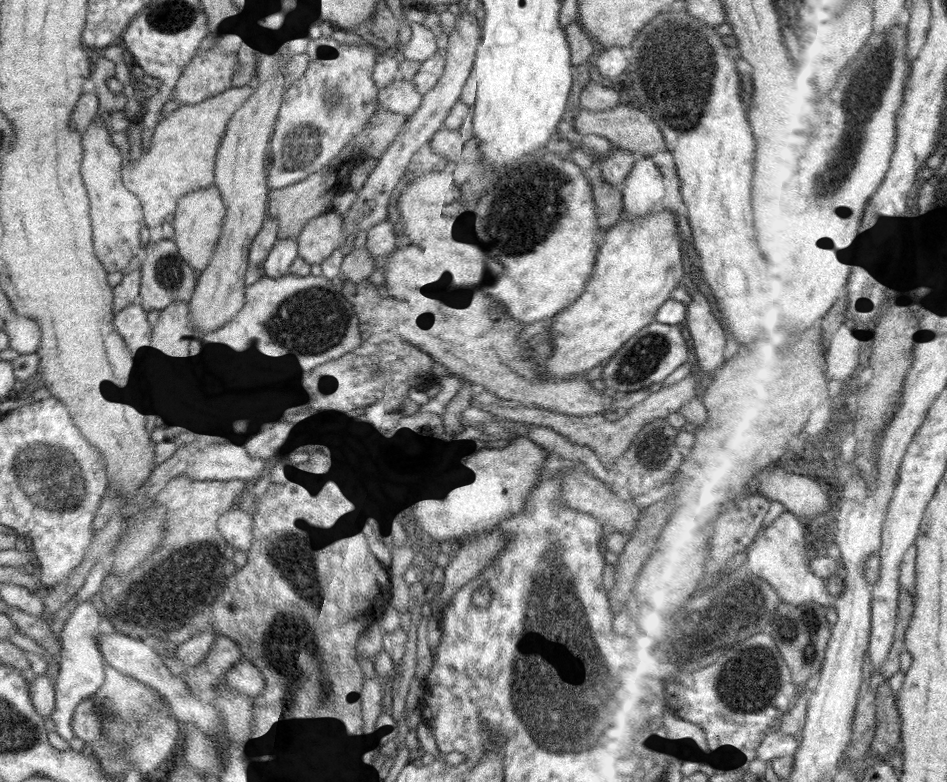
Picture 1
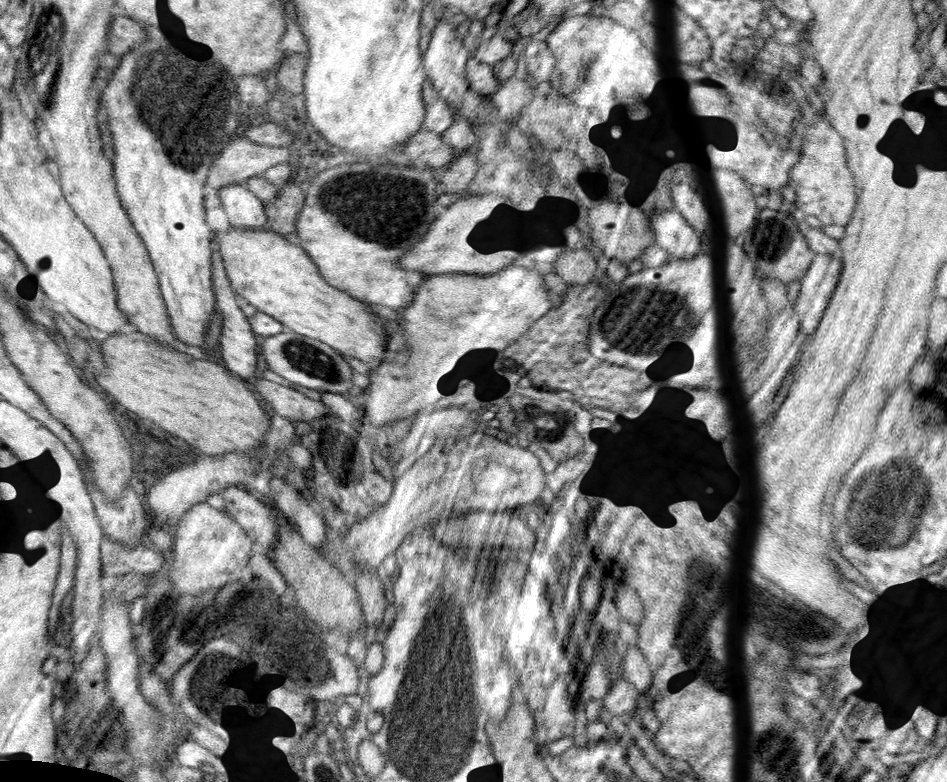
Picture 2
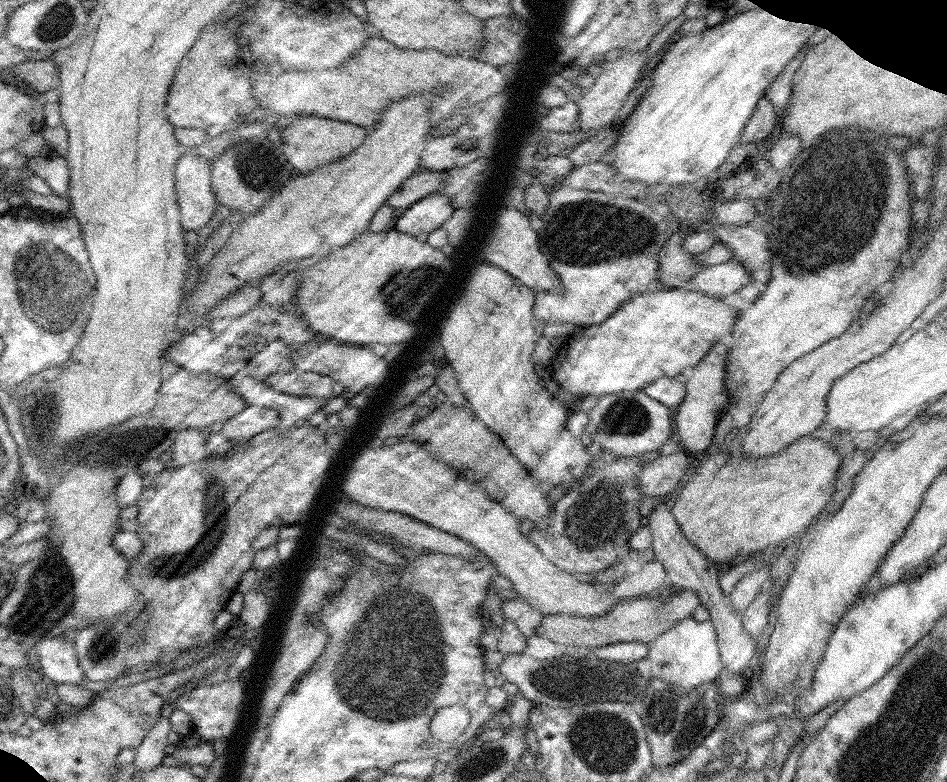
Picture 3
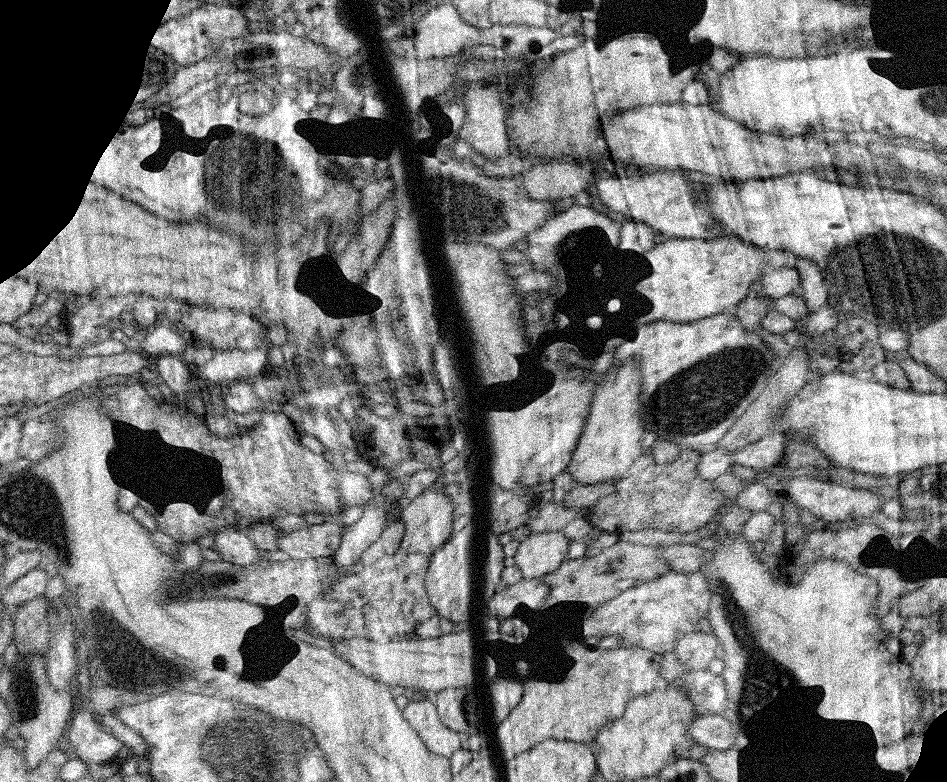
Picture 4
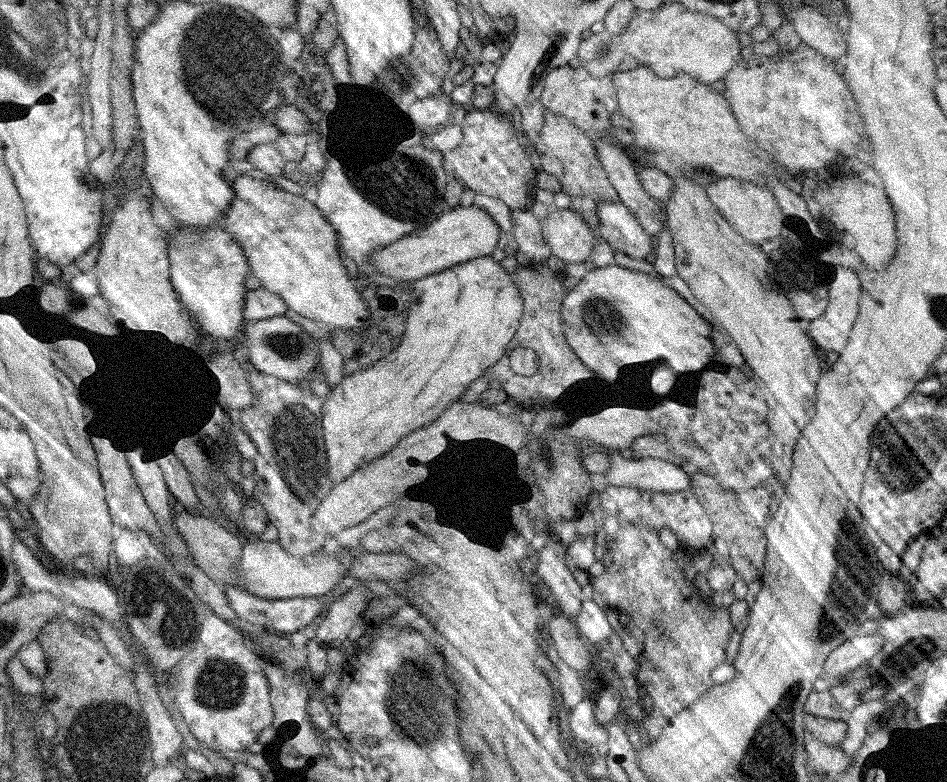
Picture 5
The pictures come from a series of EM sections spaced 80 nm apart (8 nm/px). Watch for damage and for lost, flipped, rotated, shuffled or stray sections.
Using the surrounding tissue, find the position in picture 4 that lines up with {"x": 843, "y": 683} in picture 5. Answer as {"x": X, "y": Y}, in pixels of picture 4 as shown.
{"x": 41, "y": 609}

